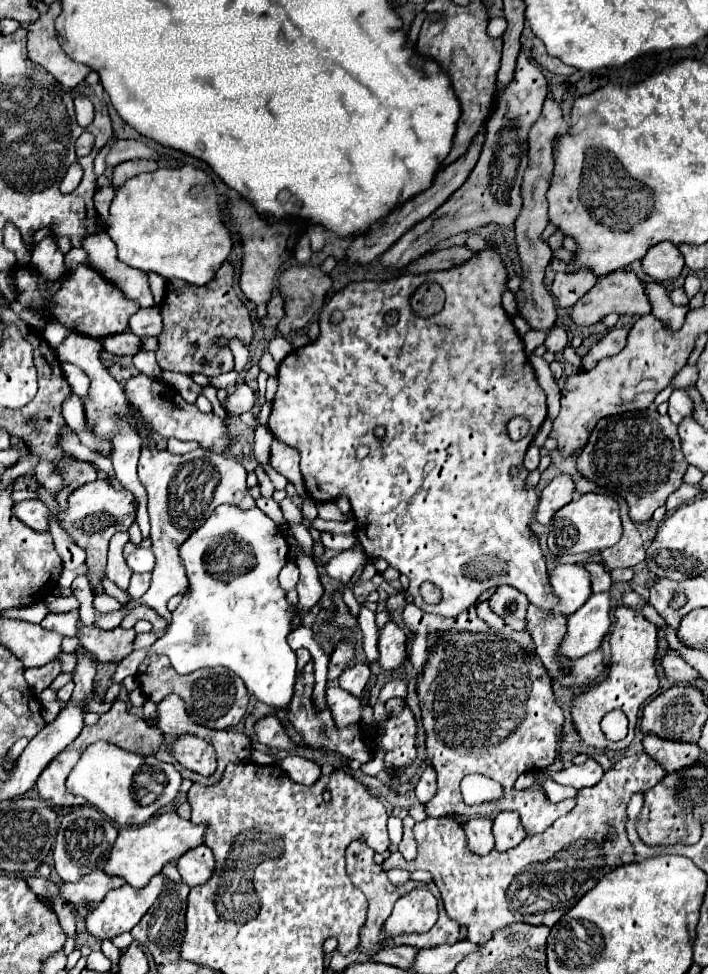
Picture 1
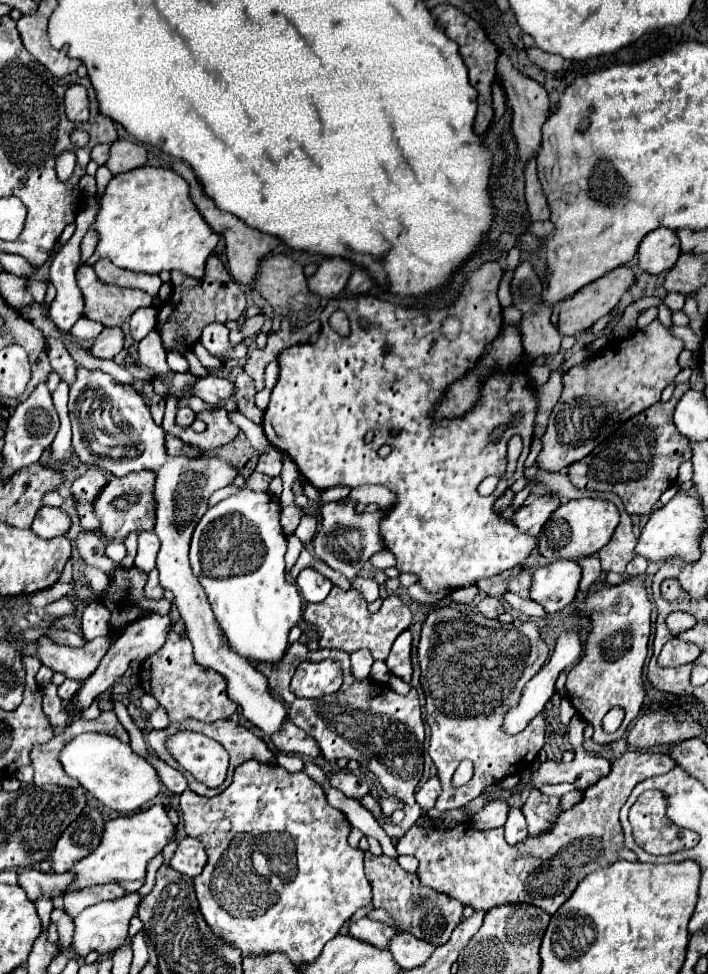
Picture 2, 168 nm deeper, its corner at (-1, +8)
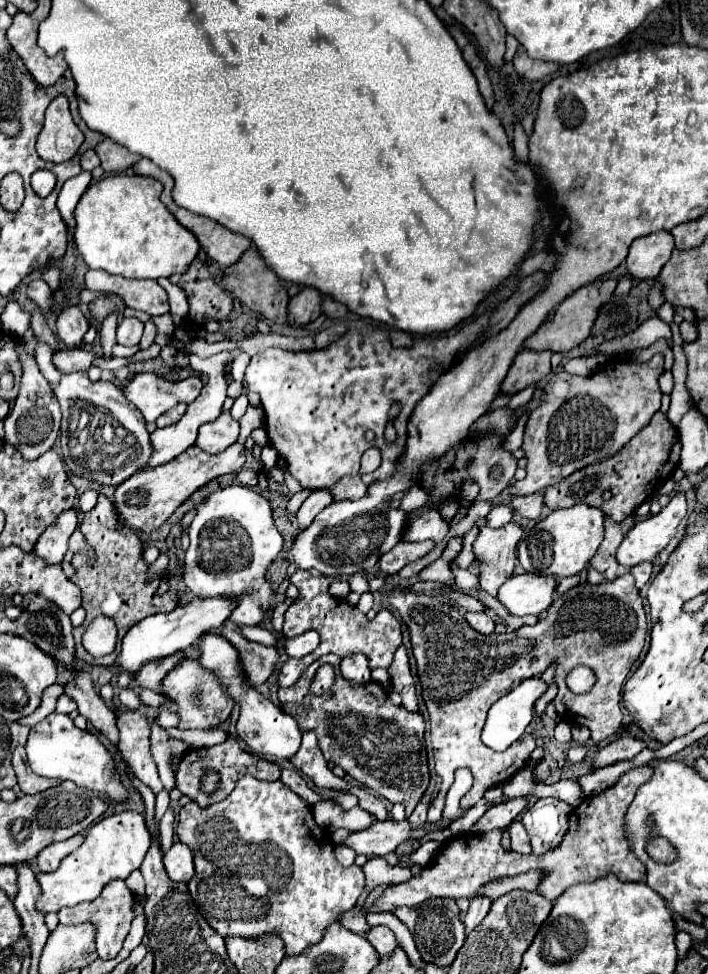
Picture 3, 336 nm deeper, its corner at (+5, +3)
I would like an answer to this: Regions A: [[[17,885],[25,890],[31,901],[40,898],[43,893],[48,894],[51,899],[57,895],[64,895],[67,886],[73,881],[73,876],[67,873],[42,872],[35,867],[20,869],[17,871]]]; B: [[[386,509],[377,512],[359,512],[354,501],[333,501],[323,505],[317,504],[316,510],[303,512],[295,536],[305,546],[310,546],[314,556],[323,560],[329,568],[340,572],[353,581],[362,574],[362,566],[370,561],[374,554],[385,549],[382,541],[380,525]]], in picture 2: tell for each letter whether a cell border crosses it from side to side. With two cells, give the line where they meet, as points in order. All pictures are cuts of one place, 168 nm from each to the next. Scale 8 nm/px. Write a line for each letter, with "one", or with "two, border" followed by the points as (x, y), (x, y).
A: one
B: two, border (316, 509), (318, 524), (309, 543), (310, 545)

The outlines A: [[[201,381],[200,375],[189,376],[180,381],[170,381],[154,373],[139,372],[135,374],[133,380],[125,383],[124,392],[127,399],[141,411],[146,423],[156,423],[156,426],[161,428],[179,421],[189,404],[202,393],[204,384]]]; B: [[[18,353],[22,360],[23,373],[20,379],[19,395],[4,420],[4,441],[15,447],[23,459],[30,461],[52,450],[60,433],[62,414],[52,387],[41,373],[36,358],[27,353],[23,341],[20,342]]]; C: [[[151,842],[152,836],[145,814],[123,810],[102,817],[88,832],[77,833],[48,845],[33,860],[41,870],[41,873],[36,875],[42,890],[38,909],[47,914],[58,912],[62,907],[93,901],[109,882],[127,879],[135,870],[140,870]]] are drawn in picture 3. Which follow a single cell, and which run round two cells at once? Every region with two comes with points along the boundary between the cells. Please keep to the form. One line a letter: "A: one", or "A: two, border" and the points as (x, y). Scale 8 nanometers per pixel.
A: two, border (187, 406), (184, 403), (175, 404), (169, 410), (163, 412), (156, 419), (156, 422)
B: one
C: two, border (86, 832), (79, 846), (70, 852), (53, 872), (41, 872)

